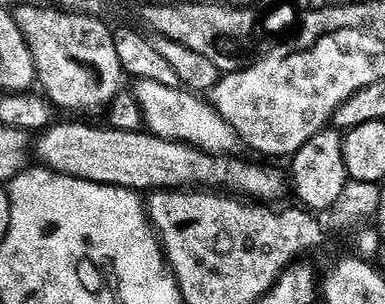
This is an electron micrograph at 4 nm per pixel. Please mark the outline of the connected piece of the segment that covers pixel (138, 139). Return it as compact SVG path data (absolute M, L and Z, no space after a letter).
M78 124L51 125L37 135L38 158L47 171L55 170L58 176L71 174L73 178L83 178L89 182L99 182L105 186L123 186L125 190L135 192L157 192L160 190L173 190L175 188L226 188L230 185L235 195L245 196L250 200L257 200L262 204L274 204L282 194L282 182L270 170L260 166L249 166L246 162L233 162L230 156L207 154L194 146L184 143L165 142L164 139L154 138L147 132L130 133L111 128L96 130L90 126Z

